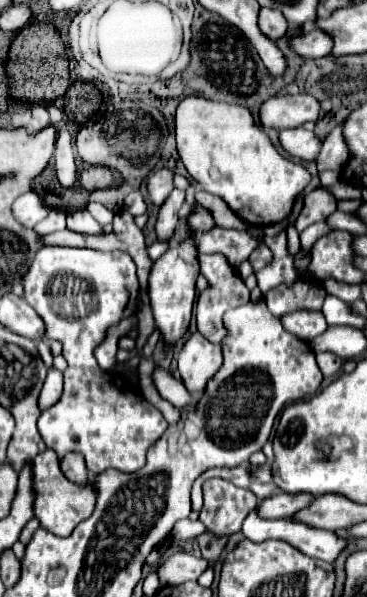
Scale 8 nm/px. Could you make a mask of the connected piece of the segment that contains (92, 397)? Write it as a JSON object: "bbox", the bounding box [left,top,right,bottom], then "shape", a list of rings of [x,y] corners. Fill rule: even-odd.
{"bbox":[21,246,167,474],"shape":[[[45,246],[41,248],[27,274],[21,280],[25,290],[25,300],[29,306],[37,310],[37,314],[45,322],[45,338],[59,340],[63,344],[63,356],[67,360],[65,374],[65,390],[61,400],[45,410],[39,418],[39,432],[47,444],[53,448],[59,458],[65,452],[81,452],[85,456],[87,468],[91,474],[101,474],[107,468],[115,468],[121,472],[135,472],[145,466],[147,448],[153,446],[161,434],[167,430],[167,420],[161,410],[149,404],[139,390],[135,390],[130,381],[123,376],[113,378],[105,370],[101,370],[93,358],[93,348],[105,338],[109,326],[117,324],[121,316],[131,316],[137,310],[137,294],[139,282],[135,274],[135,262],[125,252],[97,252],[87,248],[61,248],[61,246]]]}

